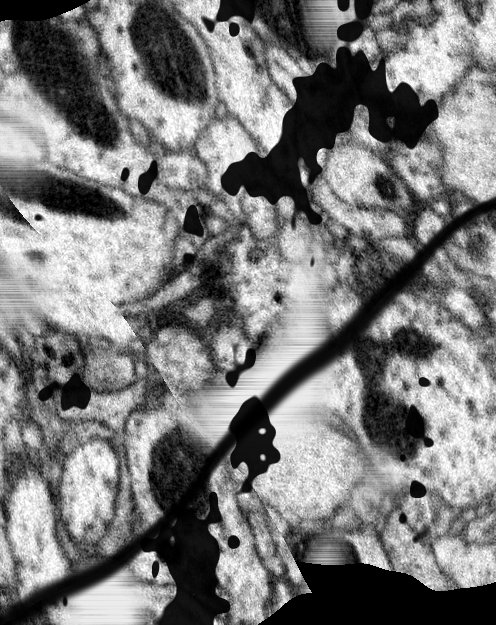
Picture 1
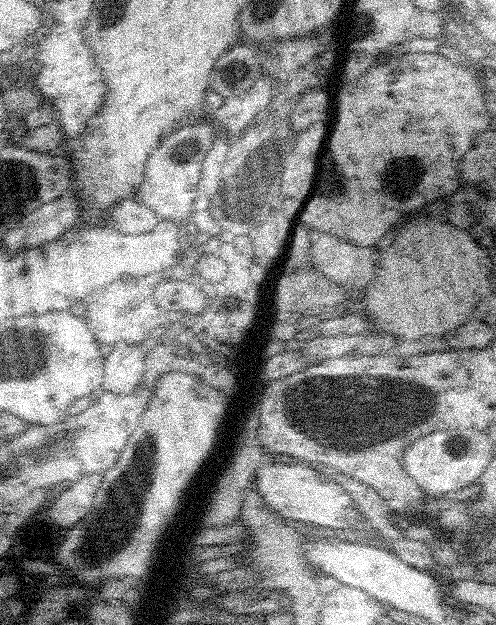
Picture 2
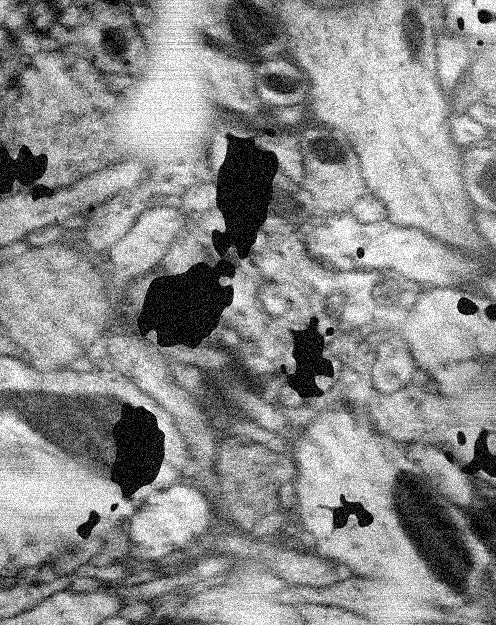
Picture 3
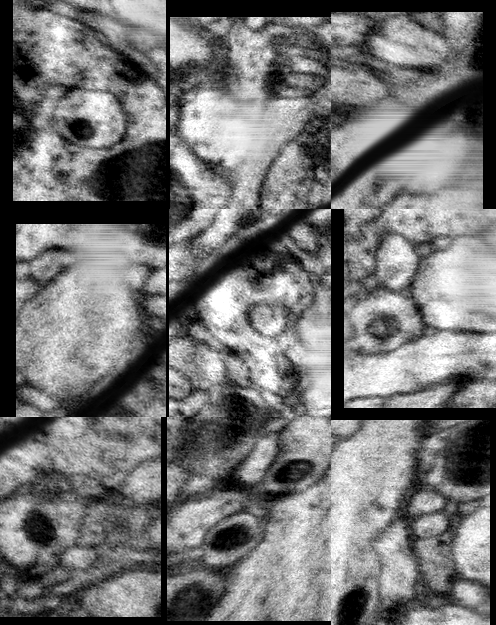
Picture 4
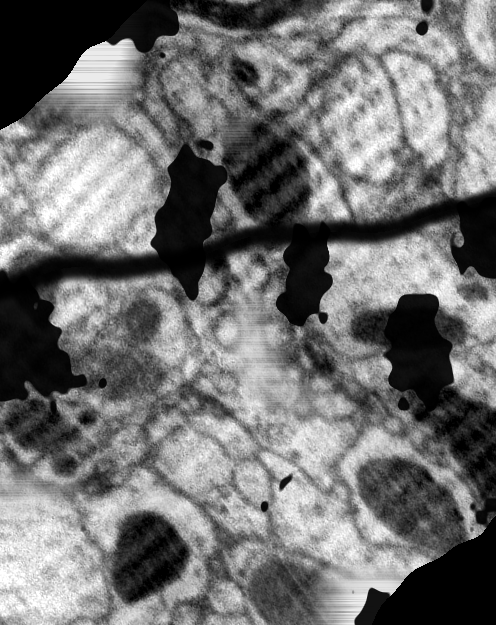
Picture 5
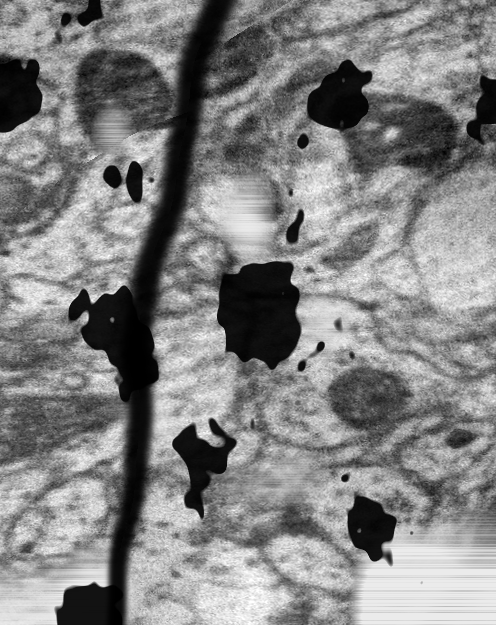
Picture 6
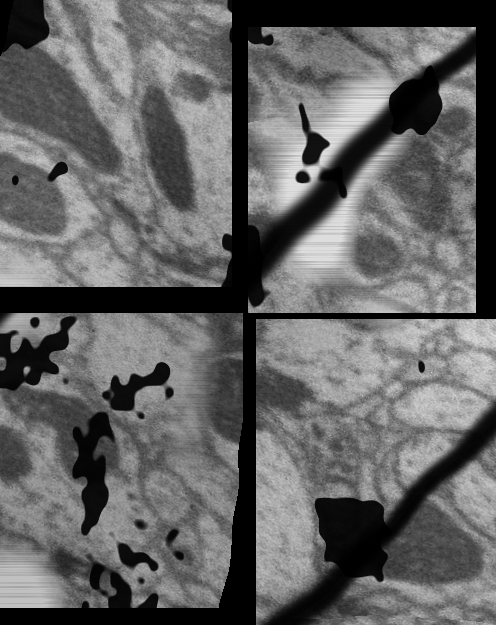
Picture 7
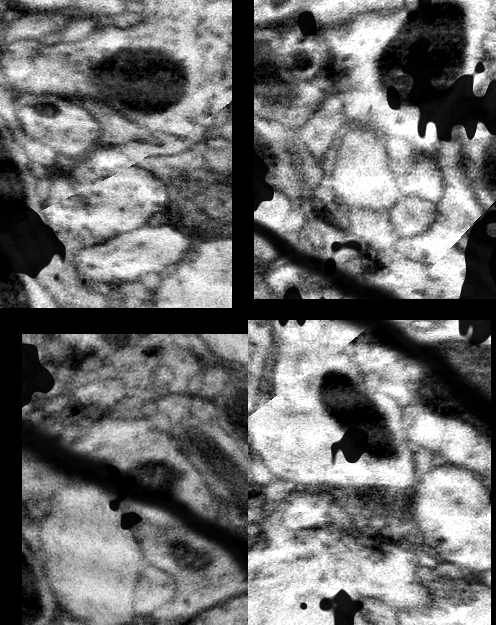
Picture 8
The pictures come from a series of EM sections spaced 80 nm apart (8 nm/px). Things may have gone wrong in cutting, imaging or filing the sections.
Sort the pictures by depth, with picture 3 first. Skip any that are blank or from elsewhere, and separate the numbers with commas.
3, 4, 2, 1, 7, 5, 8, 6

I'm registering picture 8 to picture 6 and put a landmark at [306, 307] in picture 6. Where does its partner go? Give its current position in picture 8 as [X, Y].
[246, 601]

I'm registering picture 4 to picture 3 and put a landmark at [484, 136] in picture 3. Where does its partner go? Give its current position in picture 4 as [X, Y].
[440, 497]

